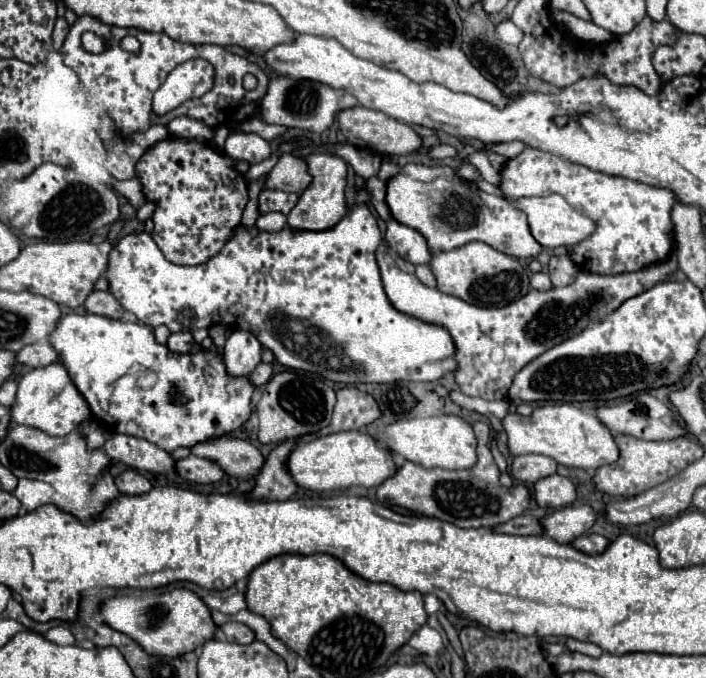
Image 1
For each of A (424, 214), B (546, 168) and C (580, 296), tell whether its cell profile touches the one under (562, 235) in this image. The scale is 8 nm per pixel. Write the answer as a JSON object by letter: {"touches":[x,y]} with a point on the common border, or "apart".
{"A":{"touches":[528,225]},"B":{"touches":[572,207]},"C":"apart"}

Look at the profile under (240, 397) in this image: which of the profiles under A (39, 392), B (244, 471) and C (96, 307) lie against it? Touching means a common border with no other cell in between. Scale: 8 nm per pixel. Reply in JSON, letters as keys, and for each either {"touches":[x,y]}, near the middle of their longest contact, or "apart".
{"A":{"touches":[77,388]},"B":{"touches":[210,439]},"C":{"touches":[103,315]}}

